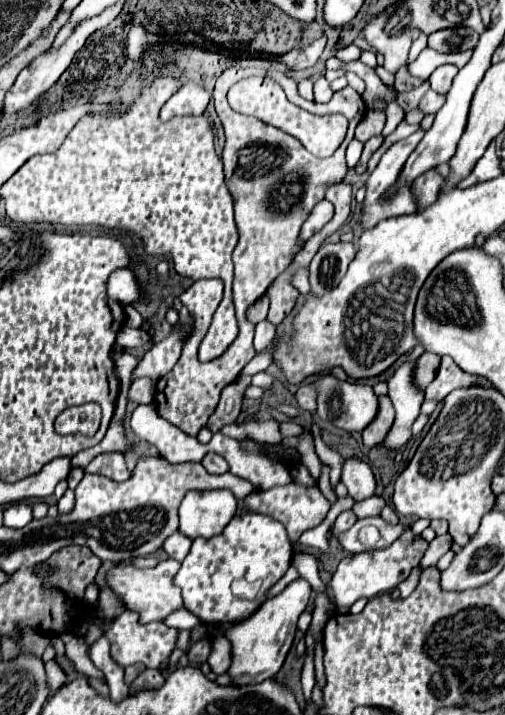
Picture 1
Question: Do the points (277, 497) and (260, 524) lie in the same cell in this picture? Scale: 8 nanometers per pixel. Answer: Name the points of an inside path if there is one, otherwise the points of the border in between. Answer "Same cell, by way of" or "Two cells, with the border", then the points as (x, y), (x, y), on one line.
Two cells, with the border (248, 512), (268, 515), (282, 523), (284, 530), (287, 530), (288, 538), (294, 544)

